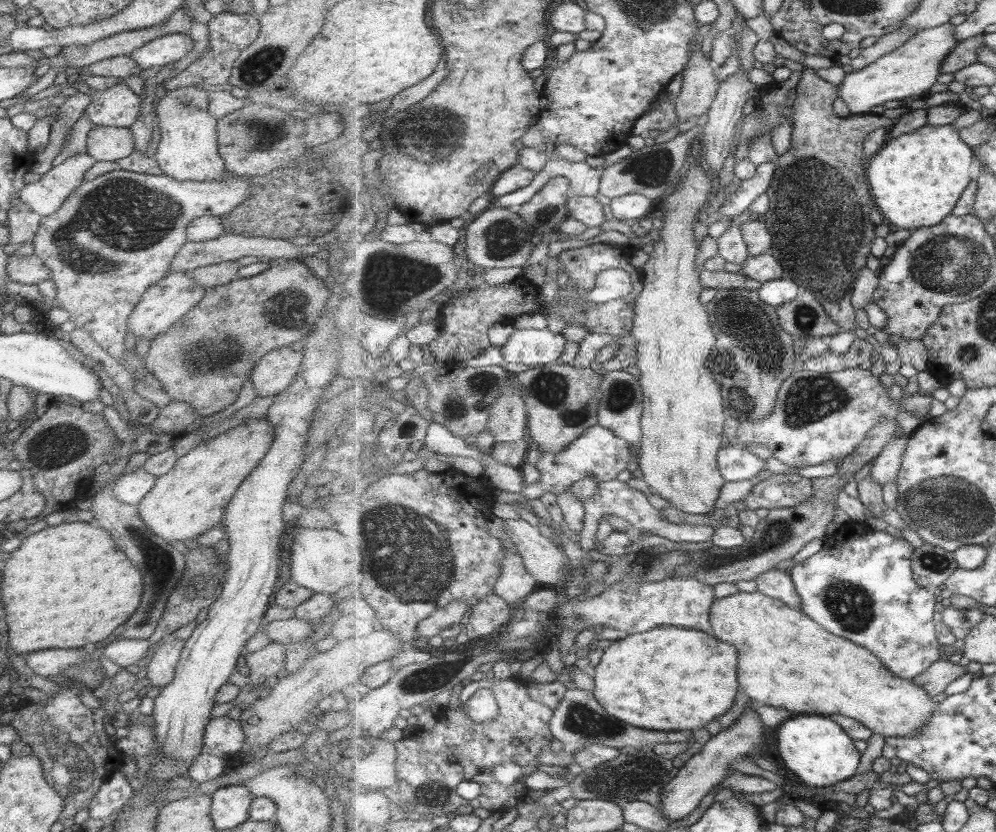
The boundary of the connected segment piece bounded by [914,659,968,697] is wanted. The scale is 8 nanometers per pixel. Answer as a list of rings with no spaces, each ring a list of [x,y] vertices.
[[[940,659],[920,674],[914,681],[929,691],[931,696],[938,696],[948,690],[950,684],[954,684],[958,678],[962,678],[964,674],[968,674],[968,668],[959,664],[954,664],[949,660]]]

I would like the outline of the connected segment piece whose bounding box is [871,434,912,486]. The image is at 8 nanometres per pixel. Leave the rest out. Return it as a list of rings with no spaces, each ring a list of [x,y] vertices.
[[[912,434],[898,435],[892,442],[888,443],[885,451],[874,460],[871,474],[874,475],[874,479],[878,483],[887,486],[888,483],[899,478],[910,440],[912,440]]]

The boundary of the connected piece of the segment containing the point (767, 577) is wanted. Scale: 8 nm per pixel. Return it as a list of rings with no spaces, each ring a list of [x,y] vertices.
[[[774,569],[756,578],[758,590],[772,598],[783,600],[795,609],[804,611],[802,596],[798,592],[792,573]]]

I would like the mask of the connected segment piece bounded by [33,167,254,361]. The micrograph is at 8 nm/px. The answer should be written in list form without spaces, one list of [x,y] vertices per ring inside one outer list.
[[[114,168],[91,181],[84,181],[68,195],[62,207],[51,216],[42,217],[33,239],[35,256],[51,271],[57,296],[51,308],[64,308],[78,328],[82,328],[109,356],[118,361],[126,350],[128,319],[144,292],[168,274],[169,266],[186,242],[188,224],[199,217],[233,212],[252,194],[252,181],[232,177],[221,181],[174,180],[164,174],[149,175]]]

